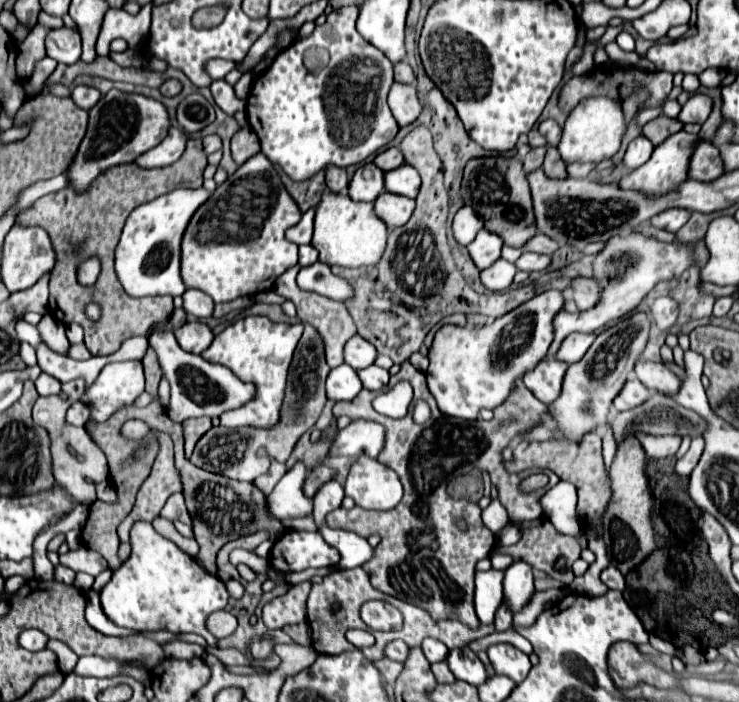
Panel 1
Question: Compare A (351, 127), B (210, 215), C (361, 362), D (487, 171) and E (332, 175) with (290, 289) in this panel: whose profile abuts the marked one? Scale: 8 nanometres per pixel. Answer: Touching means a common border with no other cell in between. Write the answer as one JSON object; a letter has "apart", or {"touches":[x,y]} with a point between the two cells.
{"A":"apart","B":{"touches":[283,273]},"C":{"touches":[345,346]},"D":"apart","E":"apart"}

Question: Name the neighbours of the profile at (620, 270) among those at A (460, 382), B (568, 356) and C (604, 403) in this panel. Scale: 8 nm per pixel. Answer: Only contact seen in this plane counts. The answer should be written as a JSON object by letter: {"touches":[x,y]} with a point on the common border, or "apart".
{"A":{"touches":[554,332]},"B":{"touches":[569,335]},"C":{"touches":[620,319]}}

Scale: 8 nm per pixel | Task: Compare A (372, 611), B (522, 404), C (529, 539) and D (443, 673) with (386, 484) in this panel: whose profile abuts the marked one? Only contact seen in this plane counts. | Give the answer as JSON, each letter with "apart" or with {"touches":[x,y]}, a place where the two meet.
{"A":"apart","B":{"touches":[401,485]},"C":"apart","D":"apart"}

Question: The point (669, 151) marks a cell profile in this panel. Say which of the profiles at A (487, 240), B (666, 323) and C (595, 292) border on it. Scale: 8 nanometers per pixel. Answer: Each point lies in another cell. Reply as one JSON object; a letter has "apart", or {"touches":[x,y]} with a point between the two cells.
{"A":"apart","B":"apart","C":"apart"}

